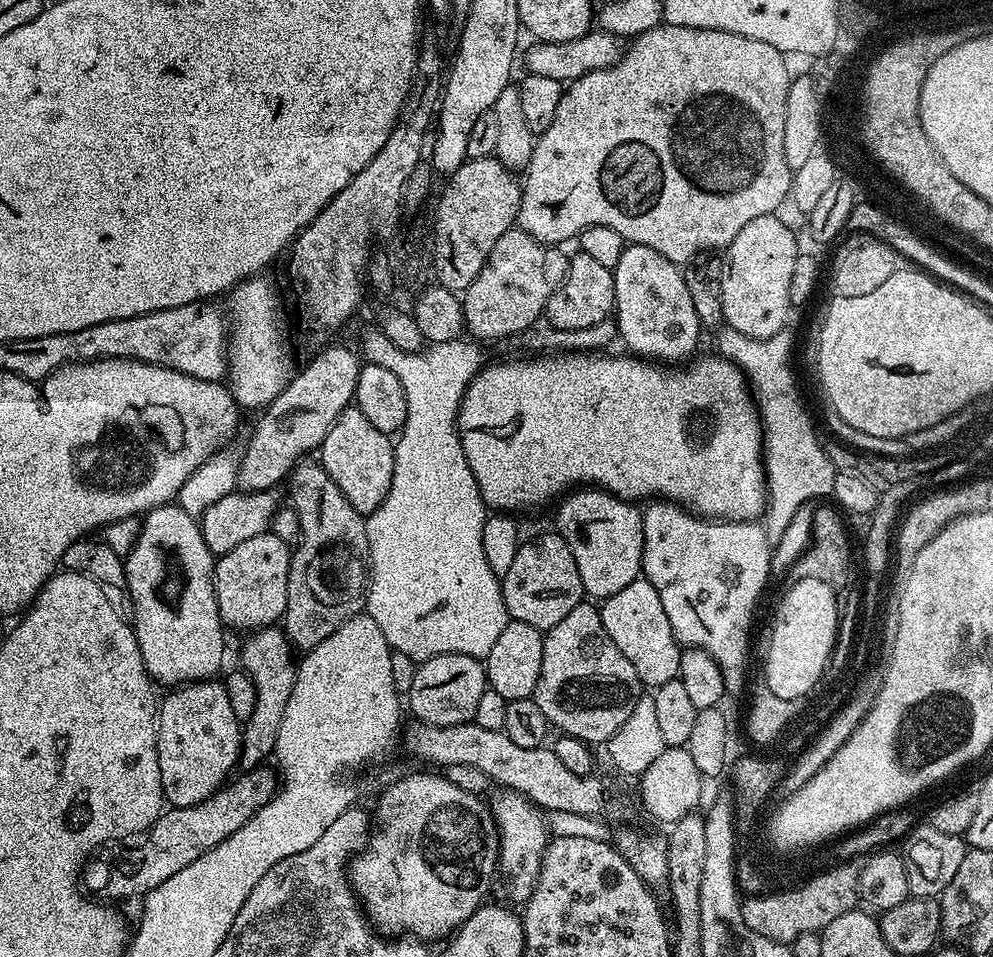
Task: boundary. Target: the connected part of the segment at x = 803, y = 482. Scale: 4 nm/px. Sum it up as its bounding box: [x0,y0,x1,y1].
[714,323,837,550]

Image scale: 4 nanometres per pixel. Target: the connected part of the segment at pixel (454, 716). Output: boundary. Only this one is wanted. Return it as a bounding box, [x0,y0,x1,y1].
[406,654,488,726]

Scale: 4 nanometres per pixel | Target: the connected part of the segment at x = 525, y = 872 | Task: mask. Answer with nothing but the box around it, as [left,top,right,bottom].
[490,790,550,906]

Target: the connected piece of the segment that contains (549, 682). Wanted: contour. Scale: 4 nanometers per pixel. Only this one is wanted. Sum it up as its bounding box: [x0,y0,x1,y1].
[534,602,642,746]

